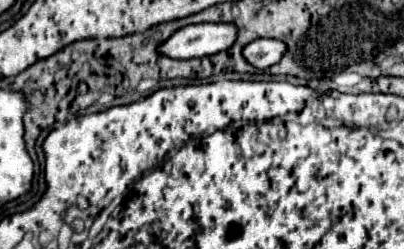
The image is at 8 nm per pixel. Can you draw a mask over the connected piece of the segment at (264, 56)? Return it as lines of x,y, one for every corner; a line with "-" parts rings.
260,38
260,40
252,40
250,44
244,46
244,60
248,60
248,64
266,70
272,64
276,64
282,54
284,54
286,46
280,40
268,40
268,38

